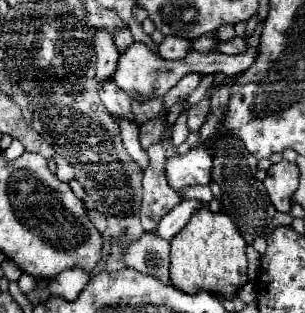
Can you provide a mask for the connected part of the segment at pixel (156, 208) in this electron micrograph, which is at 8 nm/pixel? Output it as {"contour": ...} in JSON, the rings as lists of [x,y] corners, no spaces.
{"contour":[[[160,140],[148,148],[149,164],[144,170],[144,196],[140,220],[144,230],[152,230],[164,212],[170,212],[176,204],[180,204],[180,196],[168,184],[164,166],[167,160],[166,150],[176,150],[172,142]]]}

